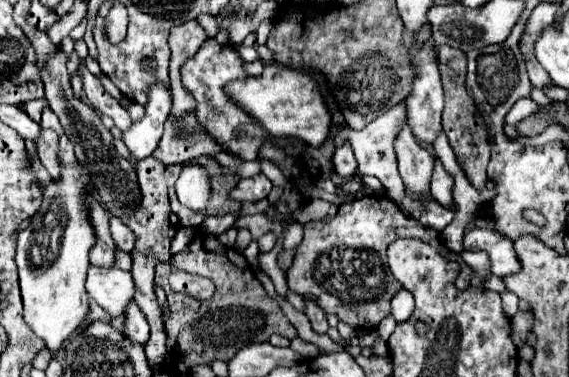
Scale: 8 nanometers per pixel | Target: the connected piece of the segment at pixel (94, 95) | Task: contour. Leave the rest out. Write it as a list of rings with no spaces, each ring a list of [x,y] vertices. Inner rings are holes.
[[[85,63],[79,65],[79,71],[83,73],[83,89],[85,89],[85,95],[87,95],[89,103],[91,103],[91,107],[93,107],[95,111],[99,111],[101,115],[109,115],[121,131],[129,129],[132,125],[132,120],[129,113],[119,105],[119,101],[113,99],[113,97],[103,89],[101,81],[87,71]]]

